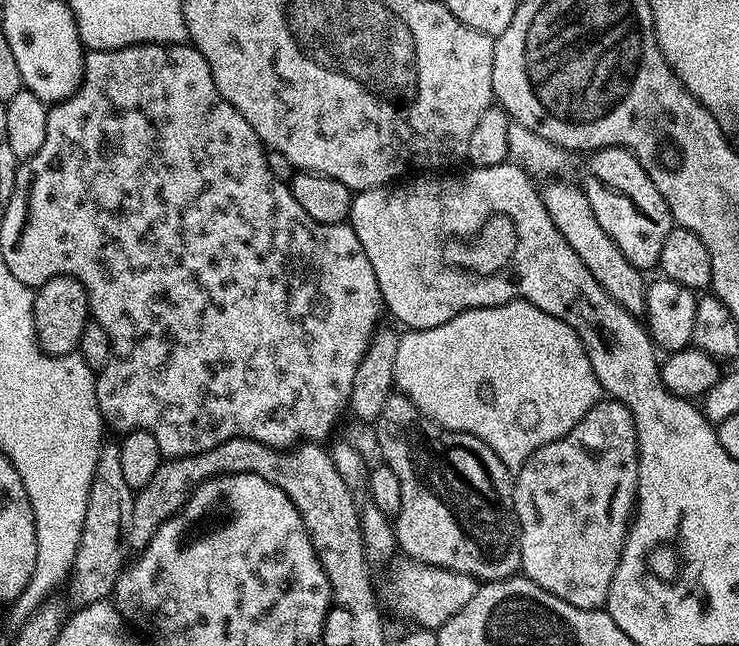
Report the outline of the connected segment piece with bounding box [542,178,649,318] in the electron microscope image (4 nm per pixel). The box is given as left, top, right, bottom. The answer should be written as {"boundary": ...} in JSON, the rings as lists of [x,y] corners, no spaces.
{"boundary":[[[552,178],[547,181],[548,185],[543,185],[542,195],[544,205],[554,222],[558,226],[558,234],[570,242],[570,247],[574,249],[574,254],[586,262],[586,270],[598,278],[598,286],[618,302],[630,315],[637,318],[643,317],[644,307],[646,306],[646,290],[649,281],[644,280],[645,273],[641,269],[635,268],[630,262],[626,262],[626,254],[614,246],[614,238],[602,230],[598,218],[594,218],[594,210],[590,210],[590,202],[586,198],[583,187],[567,184],[564,178]]]}

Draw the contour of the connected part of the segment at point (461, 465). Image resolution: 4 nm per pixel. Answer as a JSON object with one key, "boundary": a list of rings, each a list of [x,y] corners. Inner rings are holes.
{"boundary":[[[393,394],[386,398],[382,414],[374,421],[379,459],[394,470],[402,490],[402,506],[394,517],[399,551],[409,560],[435,568],[449,568],[476,577],[477,581],[507,580],[520,572],[520,523],[514,510],[513,473],[478,438],[465,432],[452,432],[429,420],[414,406],[409,396]]]}

